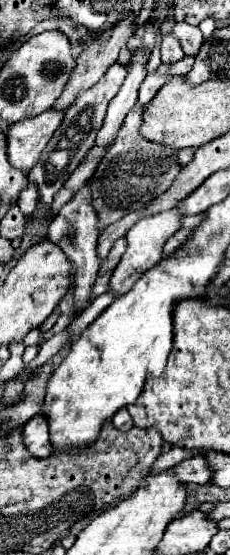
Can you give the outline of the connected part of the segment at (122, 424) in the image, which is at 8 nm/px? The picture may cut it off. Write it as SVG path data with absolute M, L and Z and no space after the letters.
M120 409L120 411L112 417L112 425L114 425L118 431L128 431L128 429L132 429L132 417L128 415L126 409Z

